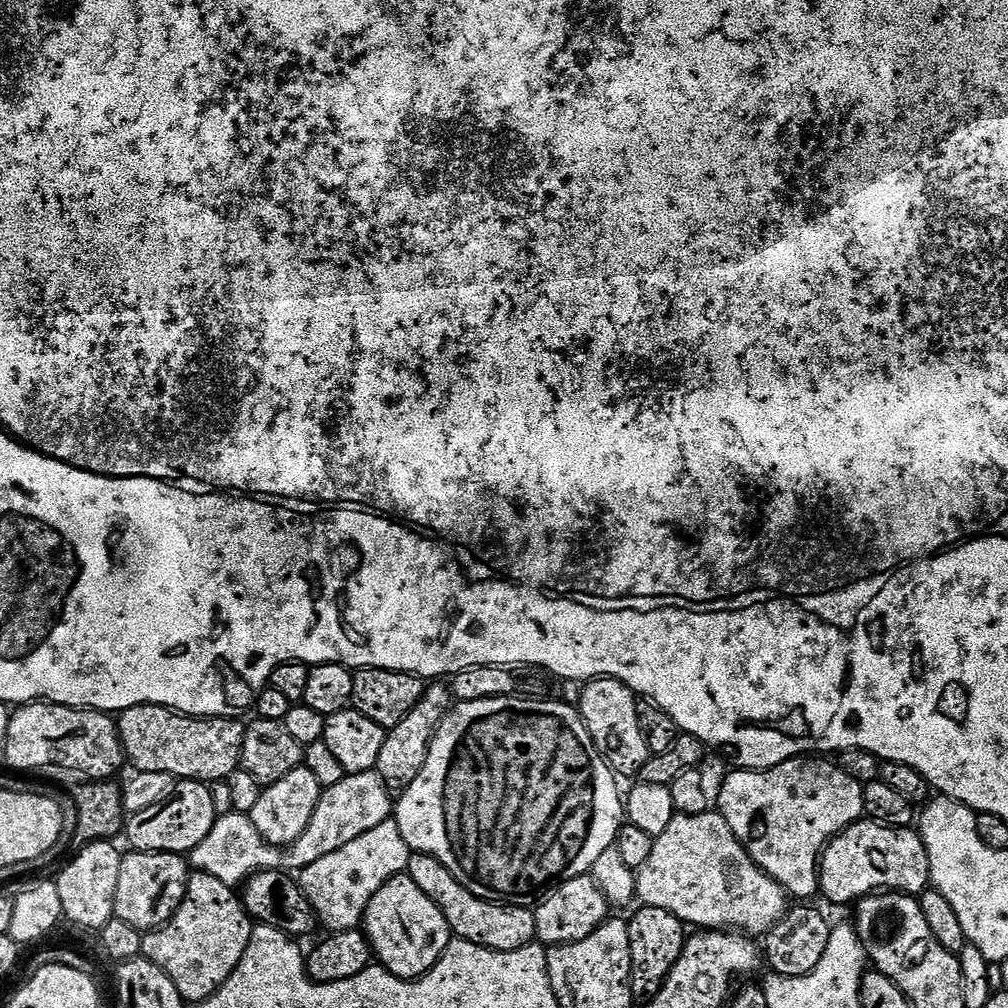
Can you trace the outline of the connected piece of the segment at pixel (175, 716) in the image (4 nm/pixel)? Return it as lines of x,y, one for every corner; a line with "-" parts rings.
139,704
119,713
118,727
125,757
135,771
164,771
182,780
227,781
241,767
243,723
222,716
186,716
160,704

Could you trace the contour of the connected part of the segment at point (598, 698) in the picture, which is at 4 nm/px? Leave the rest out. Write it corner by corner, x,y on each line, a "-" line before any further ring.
601,676
599,680
589,680
580,692
578,711
588,727
588,733
596,749
621,777
635,777
646,766
649,750
642,726
638,722
638,697
632,689
615,680
612,676

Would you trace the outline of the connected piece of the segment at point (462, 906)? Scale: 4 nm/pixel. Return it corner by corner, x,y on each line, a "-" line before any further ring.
425,852
415,853
410,858
406,875
418,882
418,890
435,902
438,910
442,910
448,927
459,939
492,948
495,952
513,952
536,940
536,913
531,907
524,908
528,906
523,903
502,904
495,900
483,900
470,894
470,890
466,890
466,886
462,886
458,878
454,878
454,874
438,862
438,858
427,856

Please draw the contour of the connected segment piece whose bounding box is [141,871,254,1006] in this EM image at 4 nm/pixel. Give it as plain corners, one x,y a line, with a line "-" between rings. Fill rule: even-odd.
193,871
182,906
178,906
171,920
143,937
141,953
143,959
161,968
183,1000
194,1006
213,996
226,978
234,974
242,954
246,954
253,927
254,921
233,885
218,882
218,878
205,872

